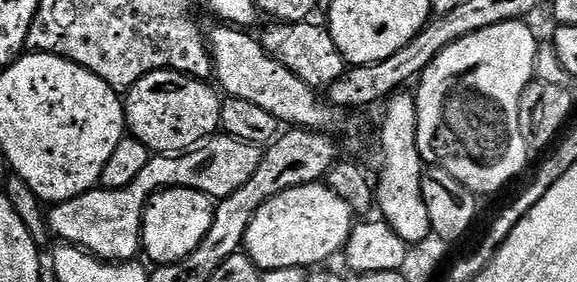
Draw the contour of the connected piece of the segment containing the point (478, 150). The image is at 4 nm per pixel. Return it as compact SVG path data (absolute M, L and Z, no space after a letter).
M524 20L494 24L450 44L427 66L414 90L421 159L450 172L454 180L477 196L498 193L523 172L530 157L519 128L519 98L536 72L538 39L528 24Z

